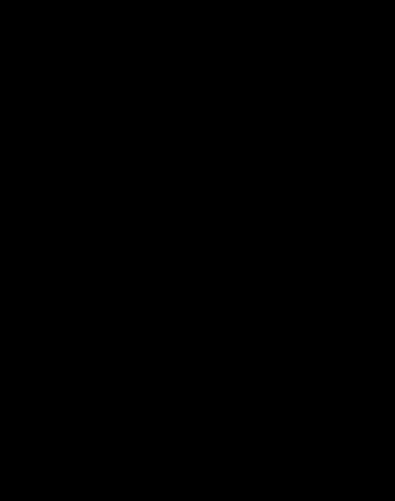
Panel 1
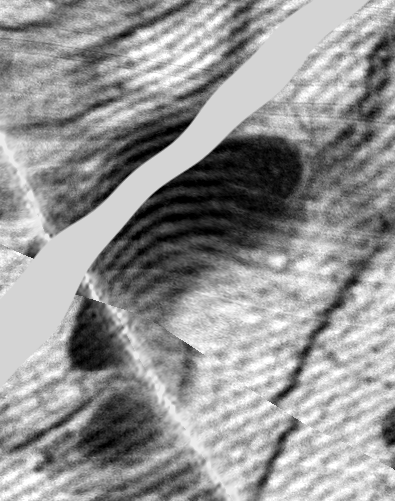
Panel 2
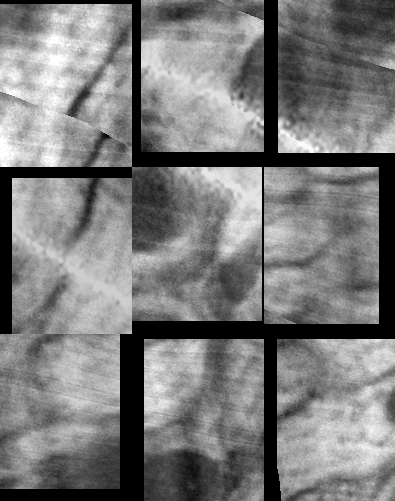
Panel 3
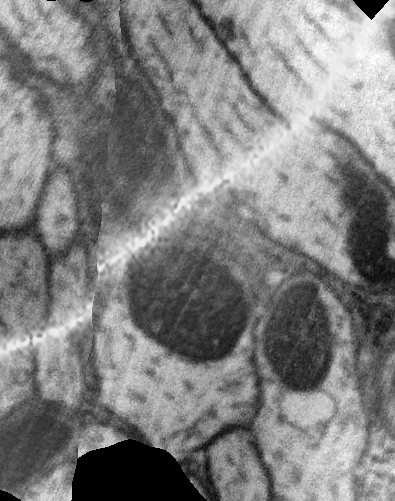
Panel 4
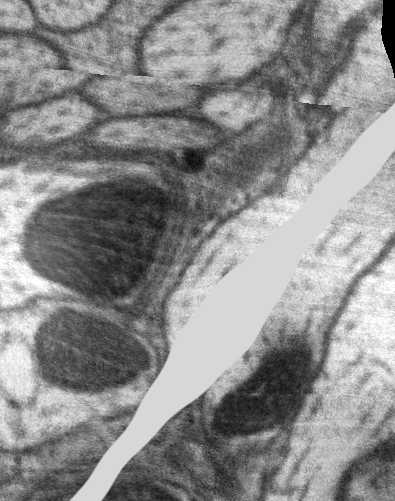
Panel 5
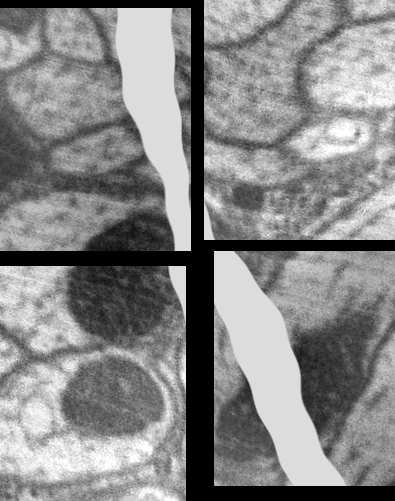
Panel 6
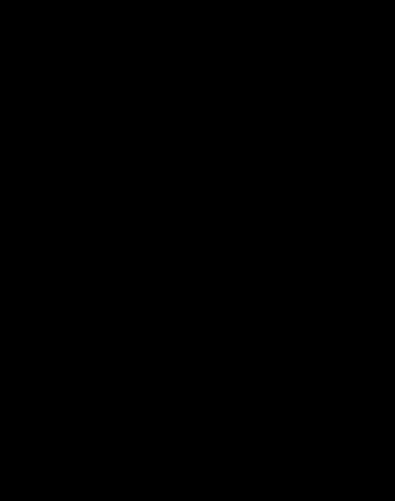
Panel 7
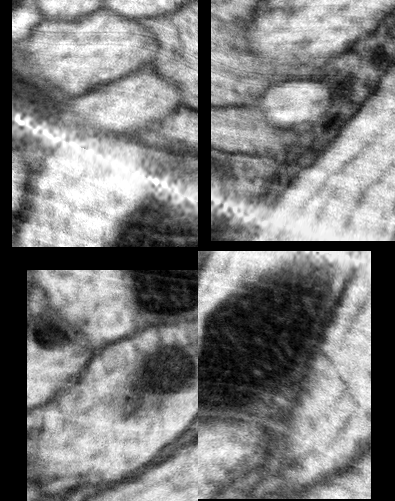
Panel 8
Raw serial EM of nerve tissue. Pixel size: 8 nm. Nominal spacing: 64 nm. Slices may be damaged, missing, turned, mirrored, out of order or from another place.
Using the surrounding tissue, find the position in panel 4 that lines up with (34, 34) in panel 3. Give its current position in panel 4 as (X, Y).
(183, 109)

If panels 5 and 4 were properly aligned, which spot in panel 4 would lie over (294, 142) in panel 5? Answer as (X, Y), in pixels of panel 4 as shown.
(131, 93)

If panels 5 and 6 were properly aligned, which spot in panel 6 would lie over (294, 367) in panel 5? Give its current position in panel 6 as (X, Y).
(334, 379)

